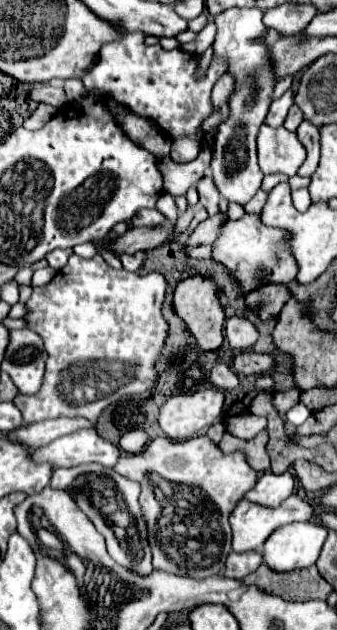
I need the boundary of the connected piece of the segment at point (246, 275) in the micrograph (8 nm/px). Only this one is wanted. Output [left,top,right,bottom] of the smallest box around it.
[212,214,298,292]

